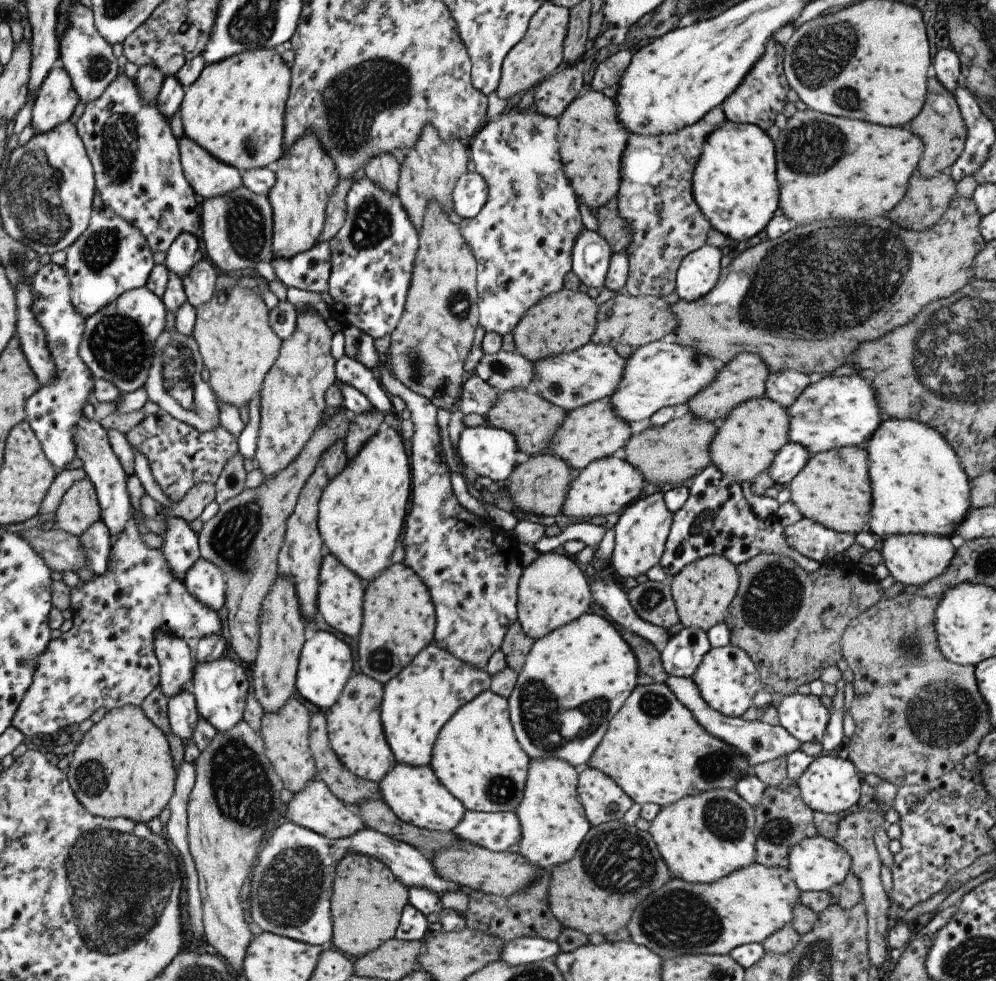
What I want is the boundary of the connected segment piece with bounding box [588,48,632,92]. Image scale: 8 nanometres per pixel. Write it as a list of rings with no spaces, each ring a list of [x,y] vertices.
[[[627,48],[603,60],[593,72],[593,79],[588,88],[601,92],[604,88],[616,87],[625,68],[629,65],[632,52]]]

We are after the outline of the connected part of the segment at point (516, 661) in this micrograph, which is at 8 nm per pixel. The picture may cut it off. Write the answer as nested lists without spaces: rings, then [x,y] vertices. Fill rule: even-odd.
[[[515,620],[511,626],[507,628],[507,633],[504,635],[500,645],[506,667],[511,668],[516,674],[521,672],[523,662],[533,642],[534,640],[523,633],[519,622]]]

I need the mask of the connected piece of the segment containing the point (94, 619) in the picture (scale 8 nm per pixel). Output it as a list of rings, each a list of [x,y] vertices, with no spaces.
[[[81,416],[73,430],[75,458],[81,460],[81,469],[91,482],[100,509],[100,520],[111,536],[111,552],[107,558],[107,570],[101,576],[94,575],[87,582],[79,581],[71,588],[71,602],[68,610],[72,613],[73,626],[59,638],[50,640],[47,648],[39,654],[35,662],[33,680],[25,690],[11,725],[25,736],[44,734],[57,736],[63,728],[78,724],[89,718],[98,708],[109,711],[123,706],[140,707],[141,702],[158,687],[158,663],[153,653],[155,632],[165,632],[183,640],[201,639],[209,634],[222,634],[217,612],[195,600],[181,580],[177,580],[161,550],[147,548],[141,539],[131,512],[131,504],[126,489],[127,477],[115,454],[109,446],[106,430],[95,420]]]

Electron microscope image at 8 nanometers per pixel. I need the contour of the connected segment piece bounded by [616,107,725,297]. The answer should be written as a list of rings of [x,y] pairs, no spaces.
[[[714,107],[694,124],[670,134],[629,133],[616,194],[617,211],[631,232],[631,242],[624,250],[629,264],[624,293],[633,297],[667,296],[675,289],[676,271],[683,256],[706,245],[710,225],[694,202],[692,174],[705,138],[723,122],[721,108]]]

